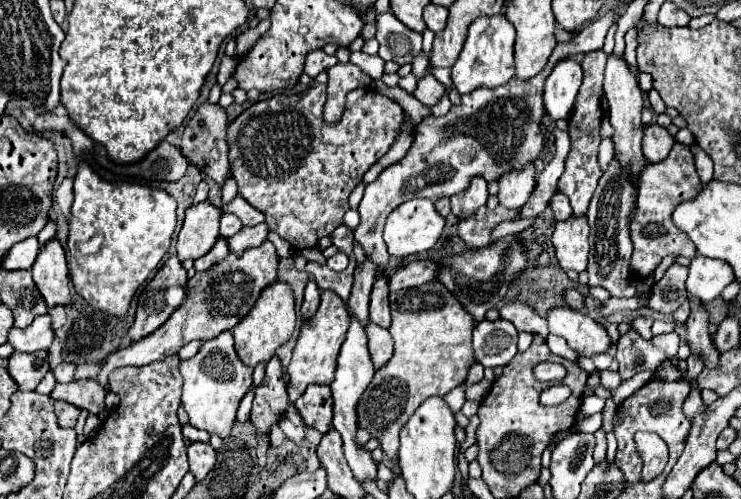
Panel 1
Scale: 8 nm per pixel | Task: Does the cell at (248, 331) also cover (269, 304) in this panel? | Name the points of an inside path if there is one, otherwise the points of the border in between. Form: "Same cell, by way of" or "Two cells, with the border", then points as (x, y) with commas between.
Same cell, by way of (258, 318)

